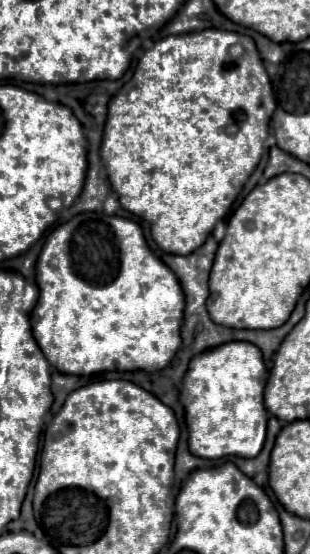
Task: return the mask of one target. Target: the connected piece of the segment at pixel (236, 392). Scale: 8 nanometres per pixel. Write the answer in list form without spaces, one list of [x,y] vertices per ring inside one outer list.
[[[227,342],[197,354],[183,378],[181,404],[189,428],[189,452],[199,458],[223,456],[255,458],[265,442],[267,412],[263,406],[263,382],[267,368],[261,350],[249,342]]]

